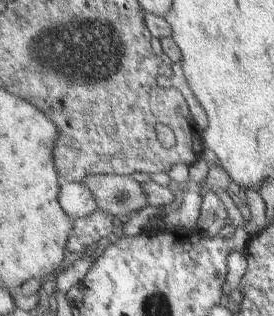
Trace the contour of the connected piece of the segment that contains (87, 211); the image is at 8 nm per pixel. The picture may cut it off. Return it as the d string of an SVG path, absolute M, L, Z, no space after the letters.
M83 182L66 183L59 190L61 207L72 220L89 217L98 210L97 200Z

